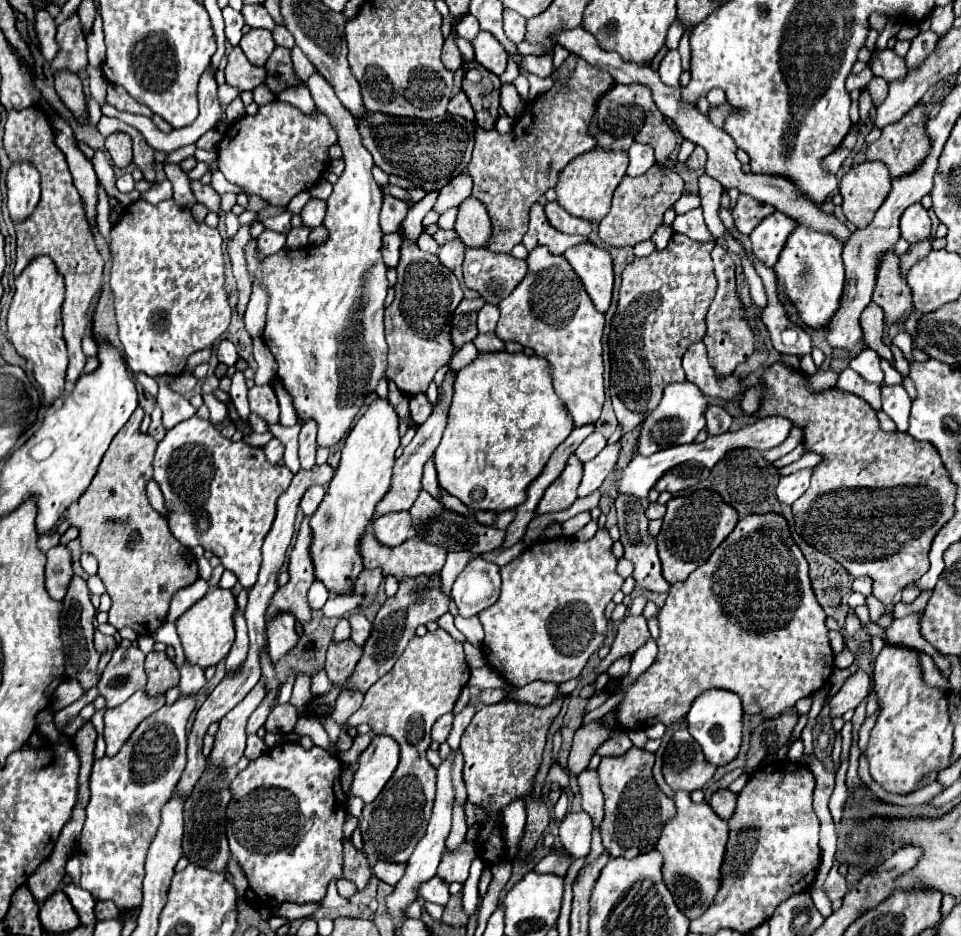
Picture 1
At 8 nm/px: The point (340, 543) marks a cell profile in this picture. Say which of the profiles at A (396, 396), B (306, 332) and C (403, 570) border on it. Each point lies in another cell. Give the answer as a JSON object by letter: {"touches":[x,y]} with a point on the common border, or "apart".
{"A":{"touches":[389,401]},"B":{"touches":[378,383]},"C":{"touches":[360,548]}}

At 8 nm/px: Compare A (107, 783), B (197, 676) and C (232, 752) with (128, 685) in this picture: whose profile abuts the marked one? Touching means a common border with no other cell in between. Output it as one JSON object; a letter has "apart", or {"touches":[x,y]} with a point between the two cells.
{"A":"apart","B":"apart","C":"apart"}

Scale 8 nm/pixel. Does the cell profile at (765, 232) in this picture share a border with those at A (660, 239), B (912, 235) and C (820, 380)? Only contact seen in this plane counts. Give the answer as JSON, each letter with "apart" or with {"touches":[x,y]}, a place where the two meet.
{"A":"apart","B":"apart","C":"apart"}

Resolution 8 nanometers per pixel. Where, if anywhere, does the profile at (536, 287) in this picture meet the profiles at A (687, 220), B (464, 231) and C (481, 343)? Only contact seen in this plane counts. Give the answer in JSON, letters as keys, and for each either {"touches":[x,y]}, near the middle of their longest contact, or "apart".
{"A":"apart","B":"apart","C":{"touches":[499,337]}}

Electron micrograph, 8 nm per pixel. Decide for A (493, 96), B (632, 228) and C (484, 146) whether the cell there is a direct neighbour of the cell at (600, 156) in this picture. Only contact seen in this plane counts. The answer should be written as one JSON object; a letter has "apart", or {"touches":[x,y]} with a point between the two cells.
{"A":"apart","B":{"touches":[611,198]},"C":{"touches":[572,161]}}

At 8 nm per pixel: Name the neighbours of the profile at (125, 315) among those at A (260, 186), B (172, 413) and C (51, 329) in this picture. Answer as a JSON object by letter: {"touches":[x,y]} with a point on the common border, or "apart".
{"A":"apart","B":{"touches":[165,374]},"C":"apart"}

